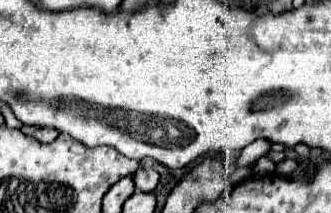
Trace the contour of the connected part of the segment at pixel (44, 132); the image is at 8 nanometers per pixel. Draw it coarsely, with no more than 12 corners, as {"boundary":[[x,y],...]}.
{"boundary":[[22,126],[24,134],[38,142],[54,142],[60,132],[50,128]]}

